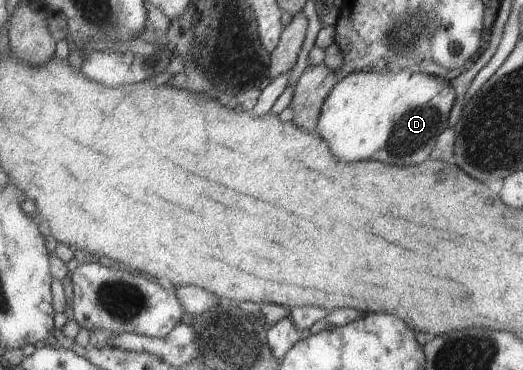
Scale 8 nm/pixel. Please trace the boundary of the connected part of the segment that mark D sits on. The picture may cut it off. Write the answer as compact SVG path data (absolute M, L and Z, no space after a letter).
M353 72L329 92L317 129L343 163L377 159L397 167L417 165L429 159L437 137L447 129L455 97L449 80L425 72Z

